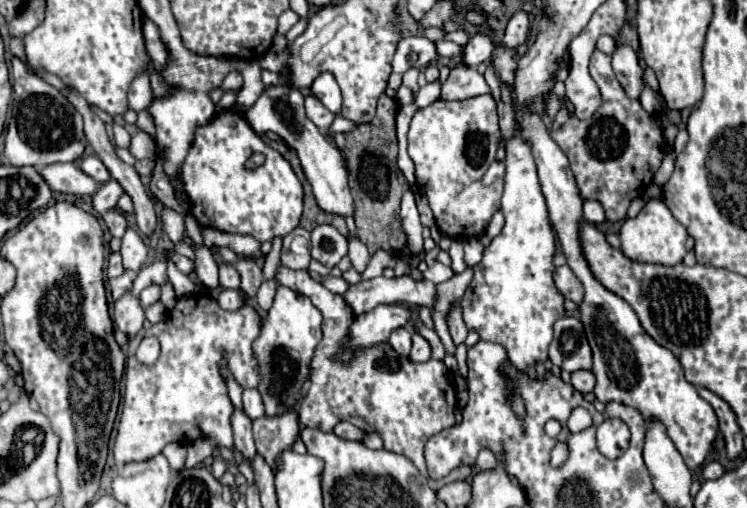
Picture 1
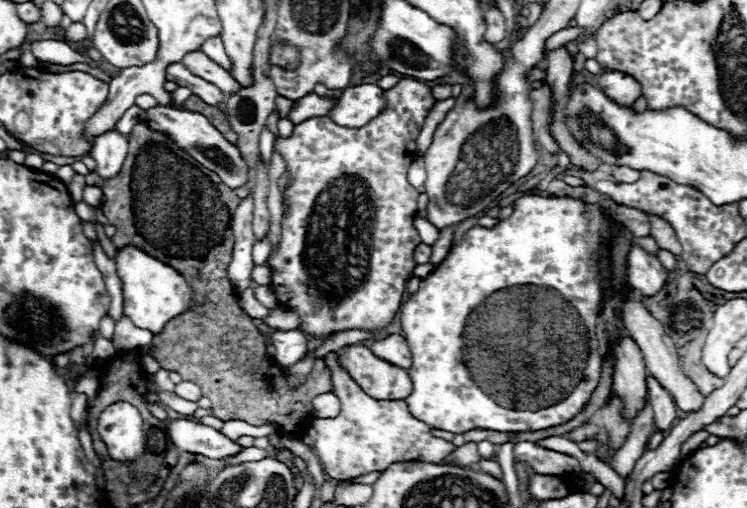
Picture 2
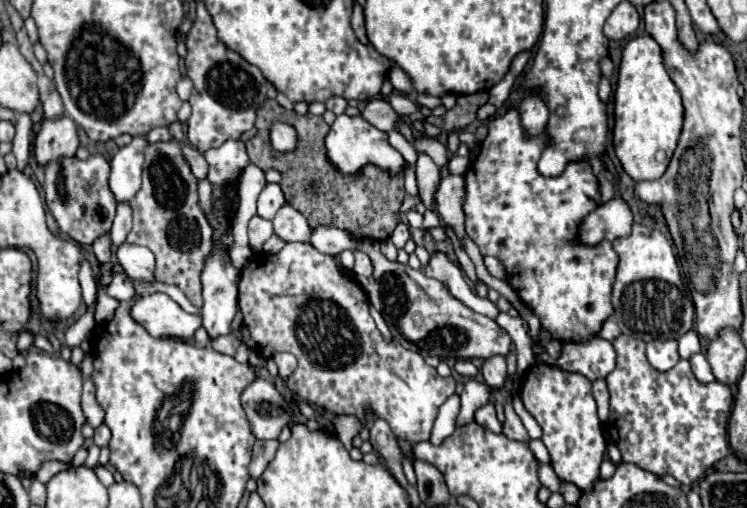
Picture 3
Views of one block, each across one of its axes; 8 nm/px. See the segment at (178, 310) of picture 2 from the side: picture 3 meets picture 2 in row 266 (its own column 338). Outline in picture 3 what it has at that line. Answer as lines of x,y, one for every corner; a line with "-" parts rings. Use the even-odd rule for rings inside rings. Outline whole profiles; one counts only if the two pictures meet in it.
342,114
342,116
336,118
336,122
332,124
332,128
326,136
326,154
328,154
328,160
332,162
332,166
340,174
346,174
346,176
356,174
364,164
376,164
376,166
388,170
390,174
396,174
396,172
406,168
406,162
402,160
402,154
388,144
386,132
376,130
362,116
350,118
350,116

